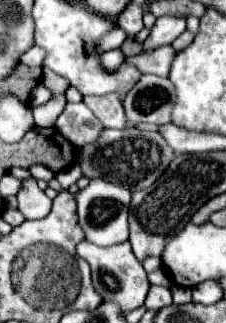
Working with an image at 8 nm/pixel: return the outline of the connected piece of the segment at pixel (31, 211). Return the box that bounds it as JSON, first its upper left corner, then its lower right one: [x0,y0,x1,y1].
[17,177,51,219]

